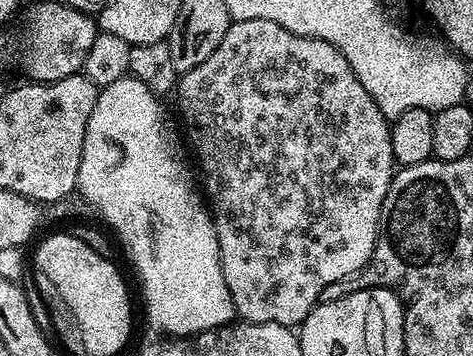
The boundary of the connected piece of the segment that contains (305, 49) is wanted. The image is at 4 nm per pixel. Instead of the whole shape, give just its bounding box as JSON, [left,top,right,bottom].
[177,19,397,327]

